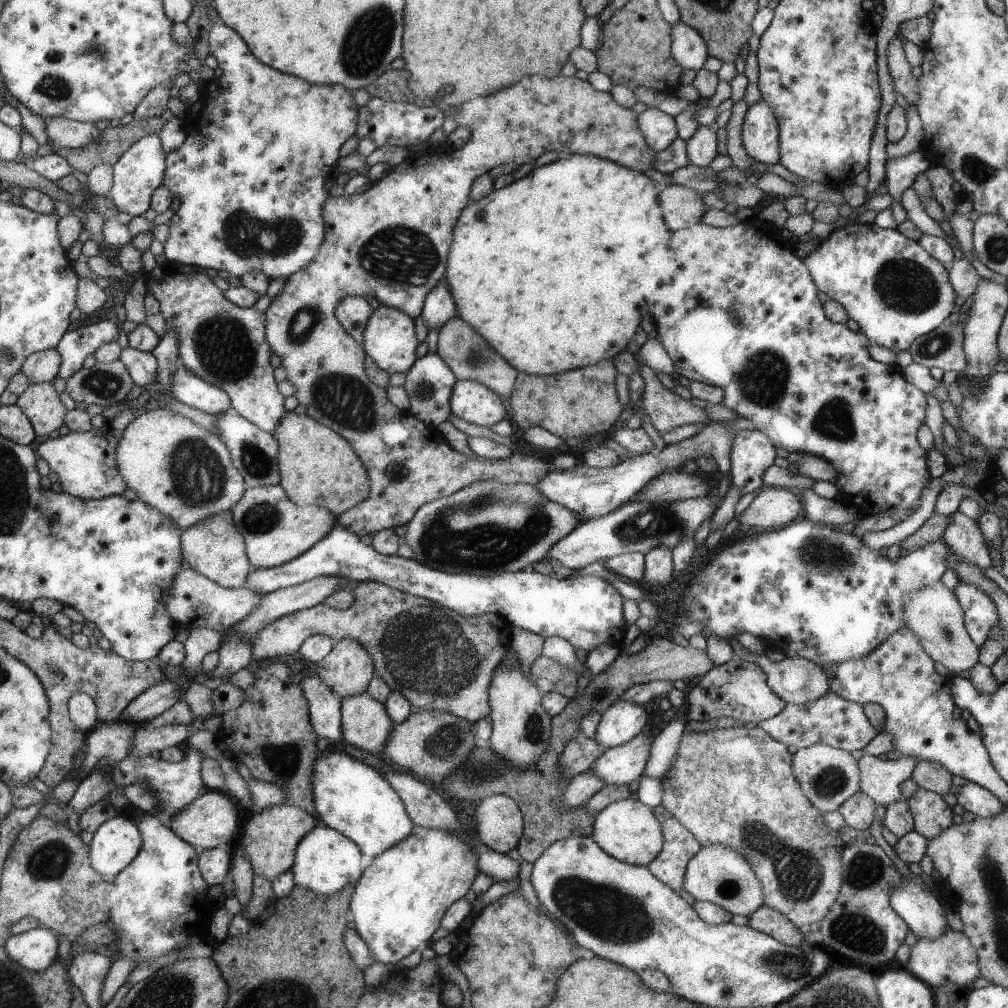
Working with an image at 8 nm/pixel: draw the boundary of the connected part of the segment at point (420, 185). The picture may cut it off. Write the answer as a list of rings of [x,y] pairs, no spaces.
[[[523,76],[515,86],[499,90],[499,94],[471,98],[457,108],[442,109],[444,116],[451,114],[456,124],[467,124],[471,132],[469,141],[459,149],[450,148],[443,154],[435,154],[433,164],[415,164],[407,157],[399,165],[385,170],[383,177],[362,194],[327,198],[323,202],[326,234],[318,253],[311,262],[307,262],[307,266],[284,280],[281,294],[271,300],[264,312],[266,342],[271,352],[281,360],[285,380],[295,388],[297,404],[305,407],[305,415],[333,430],[350,444],[370,478],[370,496],[343,512],[336,523],[359,537],[407,525],[423,504],[447,497],[473,482],[497,480],[501,484],[533,485],[549,472],[549,468],[537,456],[517,452],[511,452],[507,458],[469,458],[450,448],[435,428],[393,406],[387,400],[385,388],[370,382],[363,367],[366,352],[362,344],[346,334],[338,322],[335,306],[349,294],[361,297],[373,294],[380,304],[397,308],[413,319],[420,316],[426,296],[445,277],[446,257],[454,227],[462,210],[470,203],[471,186],[480,175],[500,165],[515,164],[518,167],[534,162],[545,152],[555,151],[559,158],[575,153],[591,155],[627,169],[644,171],[653,167],[656,155],[647,146],[642,130],[639,130],[638,116],[631,108],[625,110],[608,92],[594,90],[588,81],[574,77]]]

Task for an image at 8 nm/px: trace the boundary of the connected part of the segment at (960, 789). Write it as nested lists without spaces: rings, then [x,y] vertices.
[[[956,779],[956,783],[952,785],[952,792],[955,794],[957,804],[977,818],[991,818],[1006,808],[995,794],[964,780]]]

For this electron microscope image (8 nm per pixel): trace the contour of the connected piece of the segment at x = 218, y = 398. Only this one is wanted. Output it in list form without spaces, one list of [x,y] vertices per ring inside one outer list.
[[[181,364],[173,374],[171,390],[181,403],[208,414],[217,415],[232,410],[227,392],[207,382],[185,364]]]

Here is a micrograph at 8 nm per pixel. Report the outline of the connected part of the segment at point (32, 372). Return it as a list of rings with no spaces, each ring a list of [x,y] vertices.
[[[51,348],[51,350],[31,354],[25,360],[21,372],[31,380],[32,384],[52,382],[58,378],[61,364],[63,358],[59,350]]]

